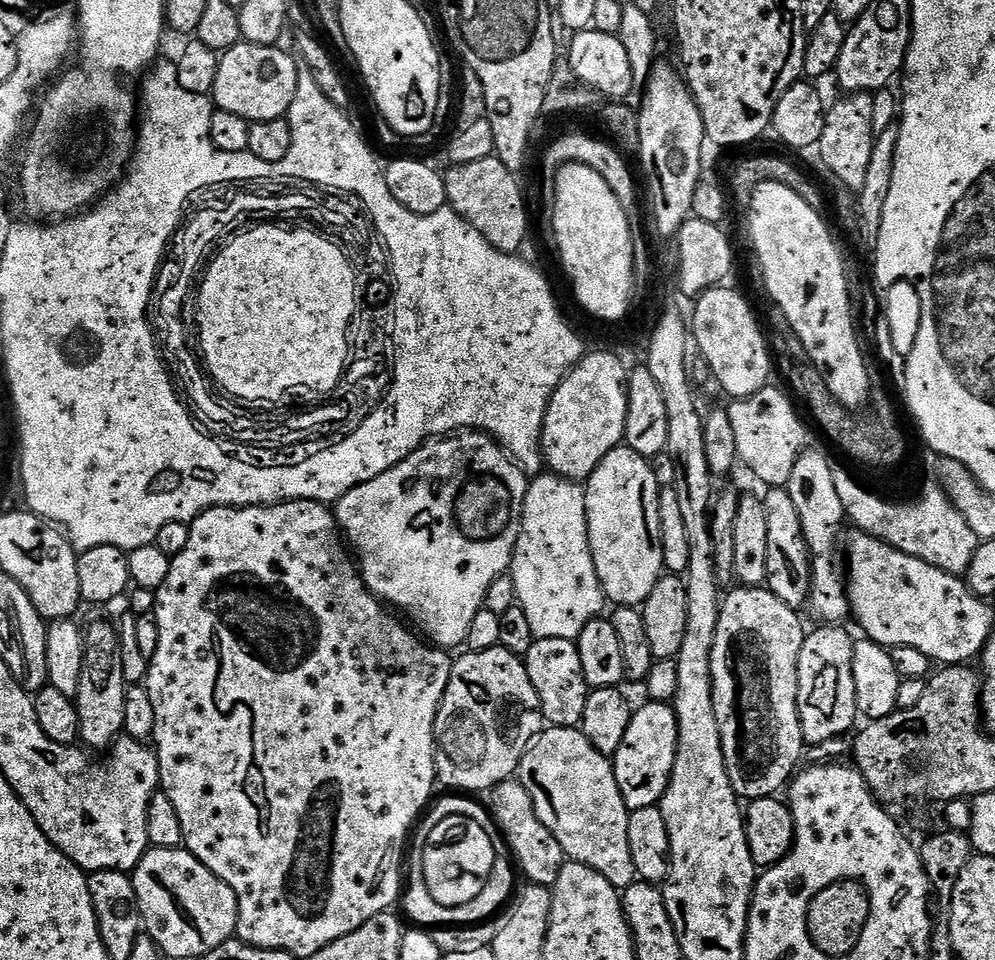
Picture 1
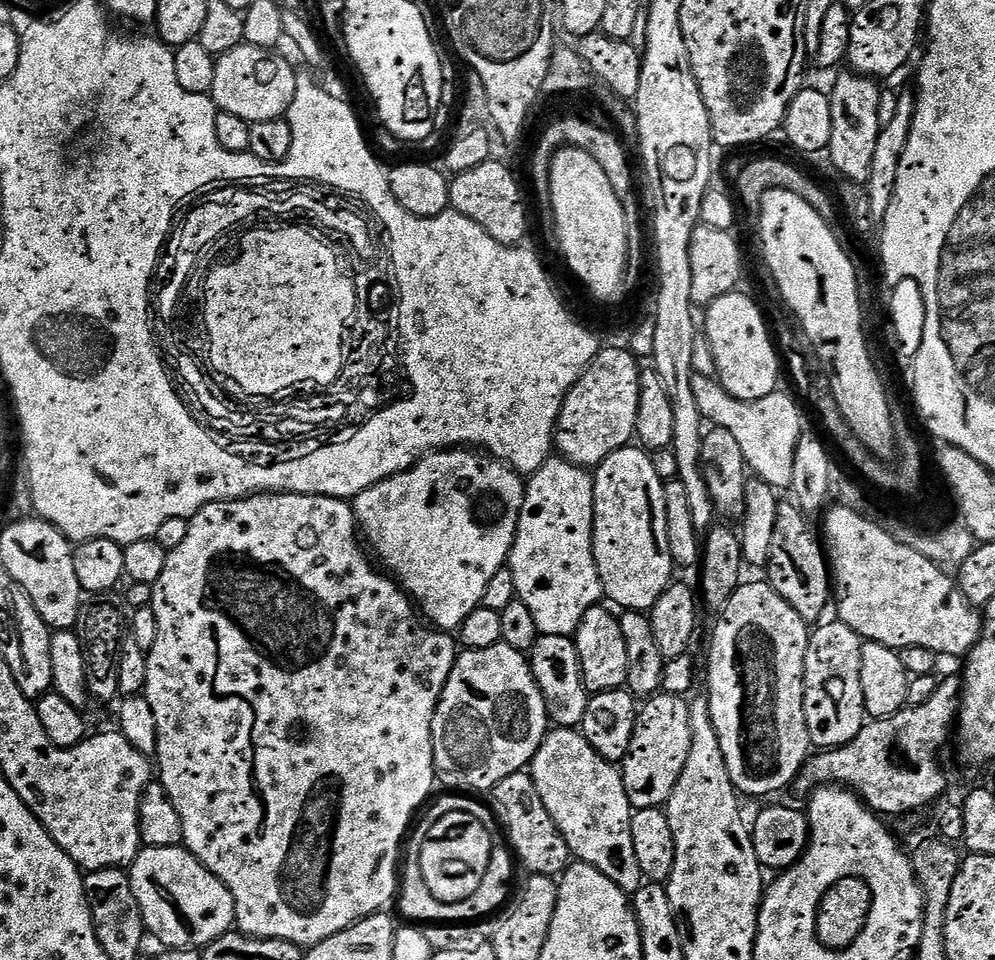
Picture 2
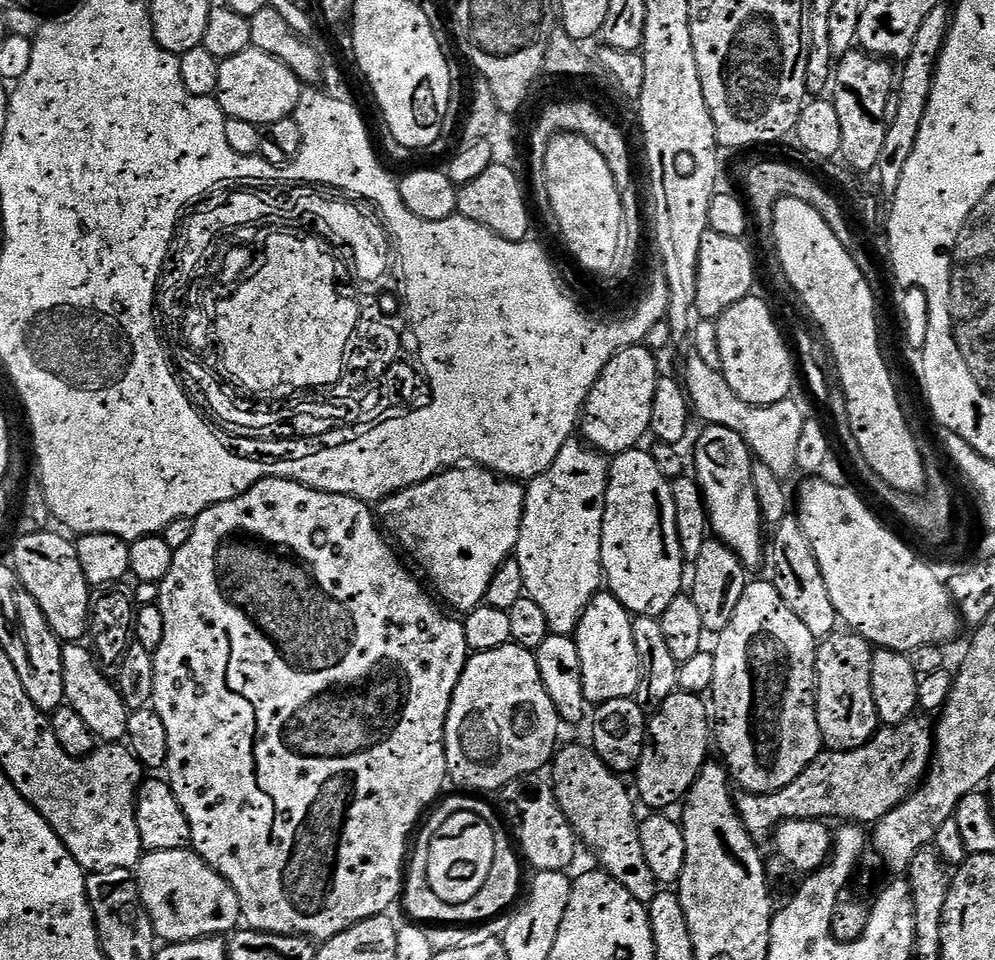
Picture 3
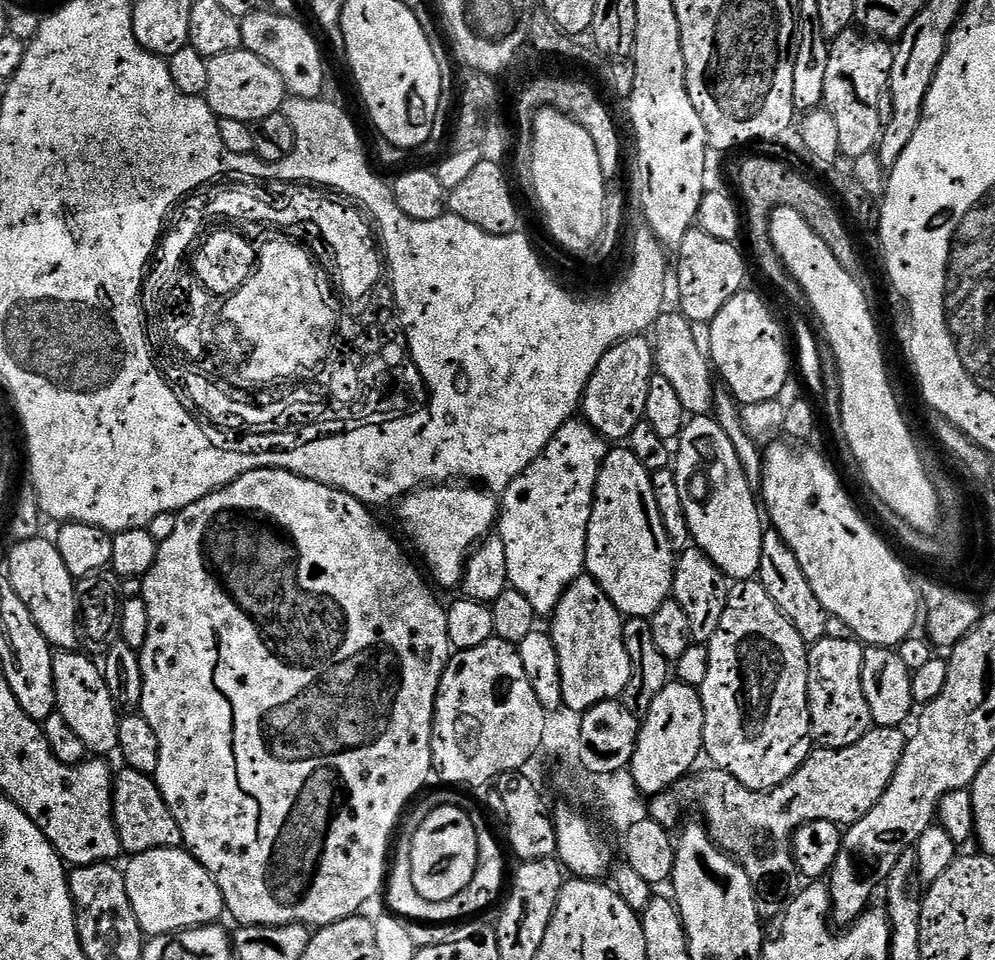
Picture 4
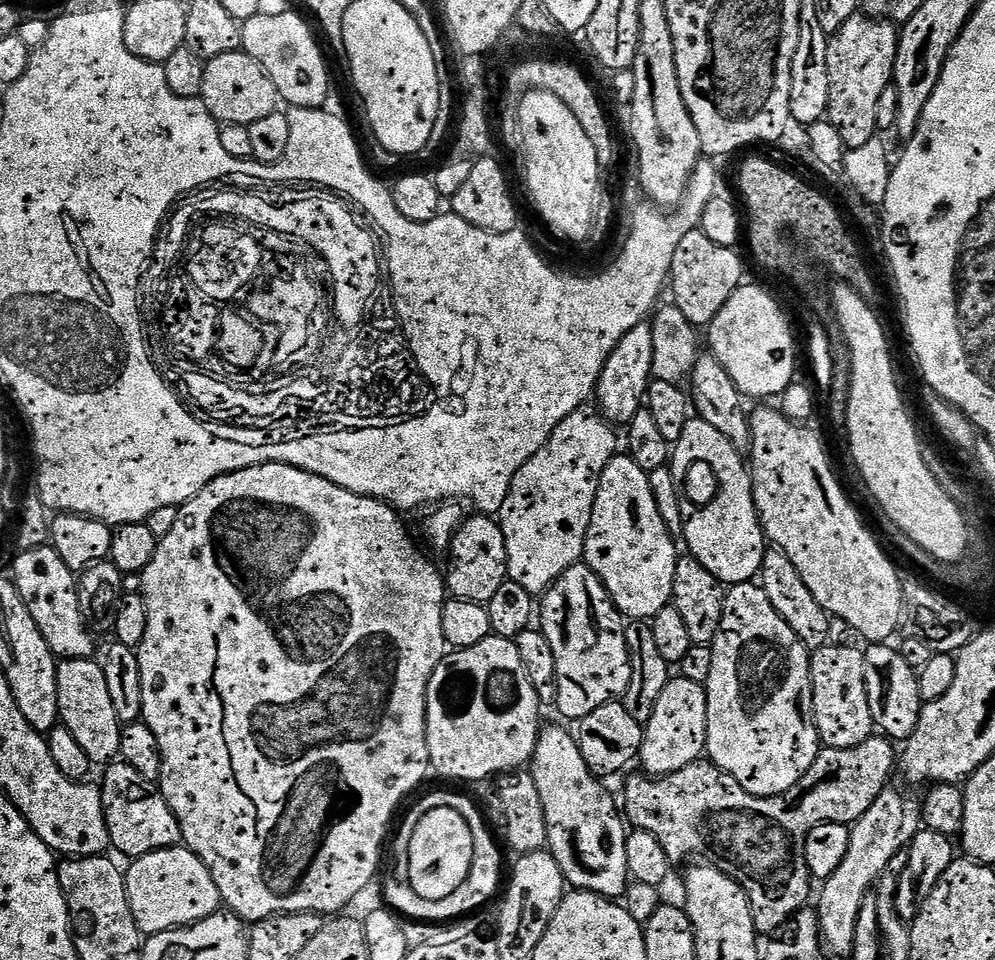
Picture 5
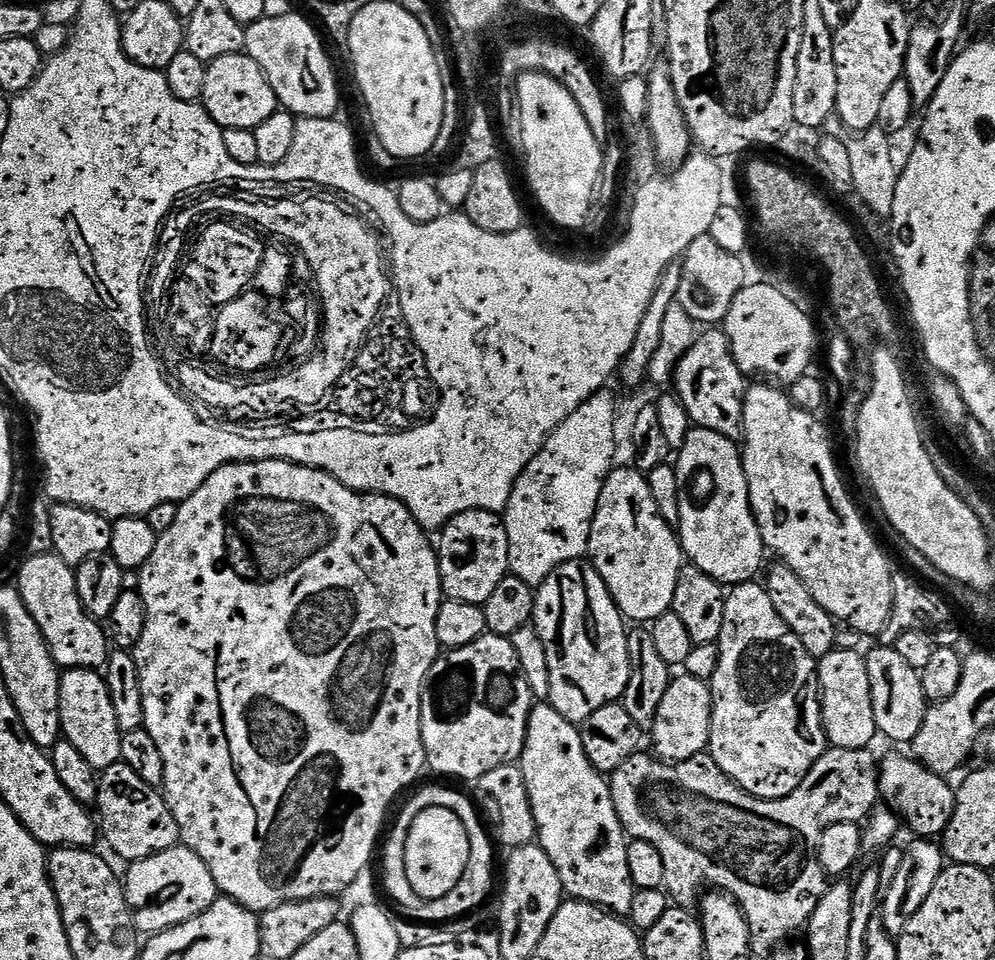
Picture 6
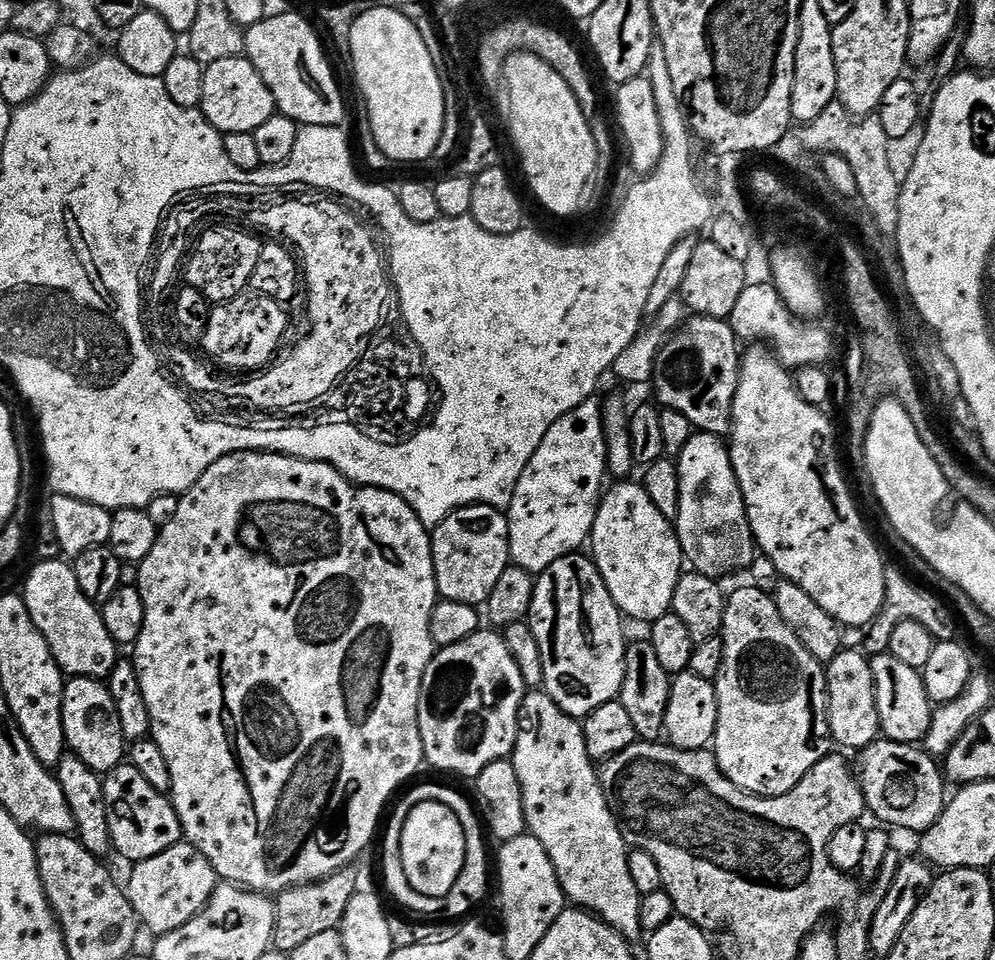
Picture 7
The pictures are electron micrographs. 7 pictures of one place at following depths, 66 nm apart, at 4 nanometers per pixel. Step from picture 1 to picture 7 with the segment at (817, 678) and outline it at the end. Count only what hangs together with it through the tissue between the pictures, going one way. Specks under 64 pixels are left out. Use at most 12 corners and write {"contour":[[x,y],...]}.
{"contour":[[845,647],[826,665],[828,725],[844,748],[881,735],[872,661]]}

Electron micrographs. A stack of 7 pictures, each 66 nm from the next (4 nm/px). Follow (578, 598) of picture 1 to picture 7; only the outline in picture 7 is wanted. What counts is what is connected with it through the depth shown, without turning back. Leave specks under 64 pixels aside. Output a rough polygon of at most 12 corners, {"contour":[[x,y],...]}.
{"contour":[[604,406],[546,430],[506,510],[513,565],[589,543],[606,488]]}

